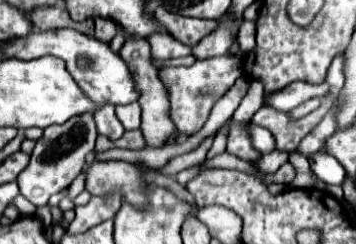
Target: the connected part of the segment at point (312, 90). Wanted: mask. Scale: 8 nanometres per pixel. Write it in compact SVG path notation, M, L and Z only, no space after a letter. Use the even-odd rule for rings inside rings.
M290 83L288 87L284 87L282 91L274 93L270 97L270 105L278 111L292 111L294 107L298 107L300 103L314 99L314 97L324 97L324 93L328 93L330 87L326 83L320 85L308 85L308 83Z

